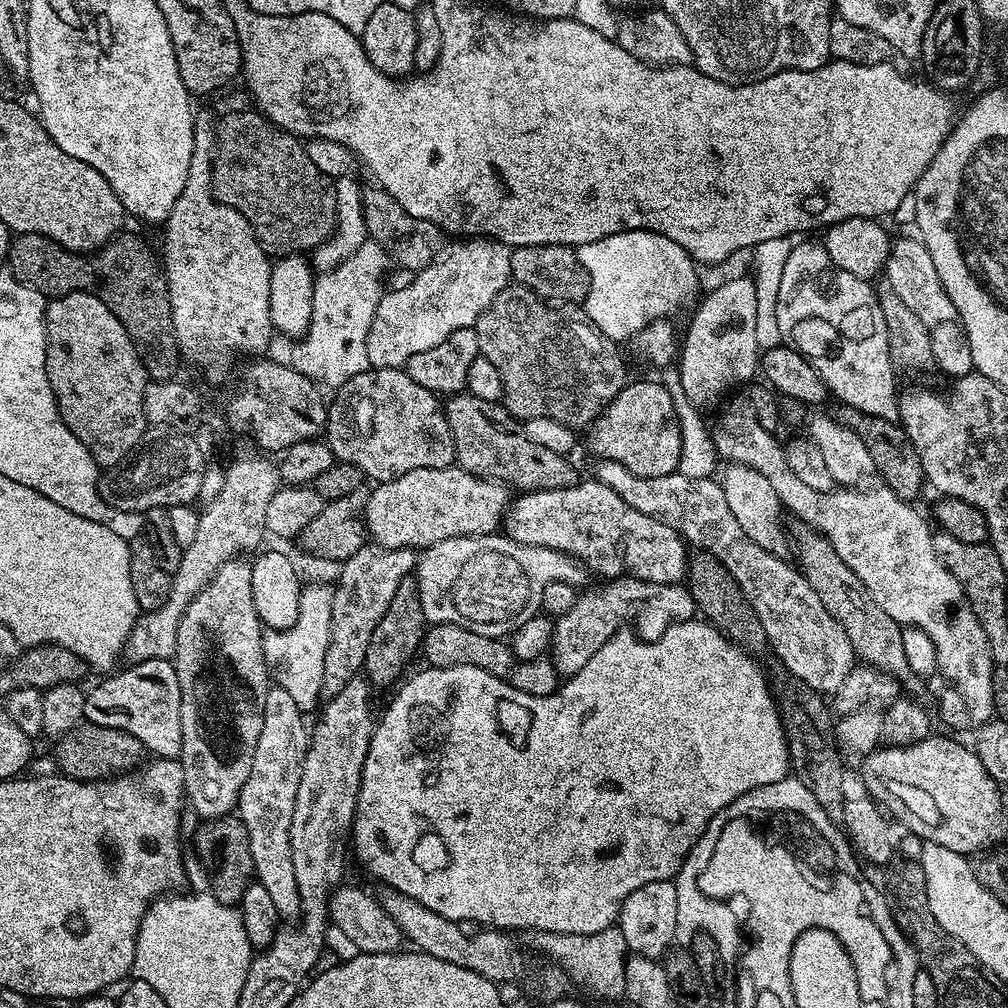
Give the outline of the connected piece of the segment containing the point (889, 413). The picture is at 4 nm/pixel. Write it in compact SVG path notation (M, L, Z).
M793 243L778 282L776 321L781 341L804 356L839 403L849 404L854 406L854 410L862 410L878 418L897 419L898 387L892 373L894 365L886 334L886 318L882 318L882 306L876 297L875 287L869 281L850 274L850 270L834 266L823 243Z

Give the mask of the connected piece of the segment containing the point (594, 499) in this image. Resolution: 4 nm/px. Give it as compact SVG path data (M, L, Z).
M595 478L583 480L571 484L569 488L517 495L517 500L515 497L509 503L508 511L504 514L503 535L526 546L542 546L565 552L585 565L589 573L596 575L597 572L598 575L604 576L603 578L627 577L645 580L651 584L681 583L685 579L690 559L684 537L679 536L670 526L666 526L666 522L658 522L658 518L650 518L650 514L642 514L642 510L634 510L630 502L624 502L602 481Z

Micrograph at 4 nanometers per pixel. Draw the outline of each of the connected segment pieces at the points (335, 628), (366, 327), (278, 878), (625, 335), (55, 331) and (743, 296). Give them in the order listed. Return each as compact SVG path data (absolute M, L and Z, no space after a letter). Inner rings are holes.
M363 546L343 561L341 576L332 588L330 646L326 646L321 697L338 694L351 679L361 675L374 626L382 622L382 614L386 613L394 594L398 594L400 583L413 575L417 559L417 553L410 548Z
M368 238L338 267L315 277L310 326L295 341L296 349L290 357L293 368L315 380L317 385L329 384L332 390L342 387L350 378L354 378L354 374L368 371L366 338L370 334L370 322L374 322L374 314L378 310L382 295L380 279L385 279L388 264L388 251Z
M269 687L262 718L262 734L258 734L252 755L250 774L240 791L238 815L250 838L250 858L255 879L270 893L277 917L292 922L301 915L298 886L295 884L291 861L290 826L294 816L299 776L309 745L310 728L304 725L305 713L294 706L286 690Z
M657 232L614 234L577 248L576 257L590 274L590 290L582 301L583 311L611 340L631 341L648 324L671 317L671 312L697 299L700 280L696 277L696 261L678 242L670 242L670 238Z
M71 292L65 296L51 297L44 306L44 325L46 326L46 374L48 375L50 390L56 399L62 422L66 422L70 434L74 434L74 438L78 438L78 442L82 442L82 446L86 446L86 450L90 450L90 454L96 459L97 465L101 469L112 468L117 462L124 459L125 456L129 456L136 449L136 444L142 438L145 428L149 427L148 419L144 413L144 395L146 394L146 386L150 383L146 366L142 362L130 334L126 334L126 326L122 326L122 322L118 322L118 318L114 318L110 306L106 306L106 302L102 302L94 294Z
M738 276L730 281L726 280L712 289L697 303L697 310L693 314L686 336L682 338L678 365L680 364L681 391L689 401L699 408L706 408L716 403L728 390L738 386L747 385L756 375L759 369L760 349L757 344L757 281L751 277Z

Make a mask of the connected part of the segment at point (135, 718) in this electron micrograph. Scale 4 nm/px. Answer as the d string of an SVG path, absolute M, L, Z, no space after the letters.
M147 660L141 664L129 663L127 667L105 675L97 688L87 689L84 720L134 734L153 757L179 757L182 750L182 698L175 663L172 660Z

